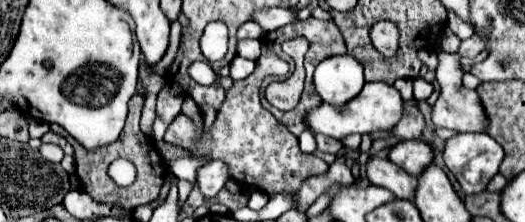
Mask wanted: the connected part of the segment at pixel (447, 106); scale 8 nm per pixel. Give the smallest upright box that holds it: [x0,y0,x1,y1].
[431,35,485,131]

